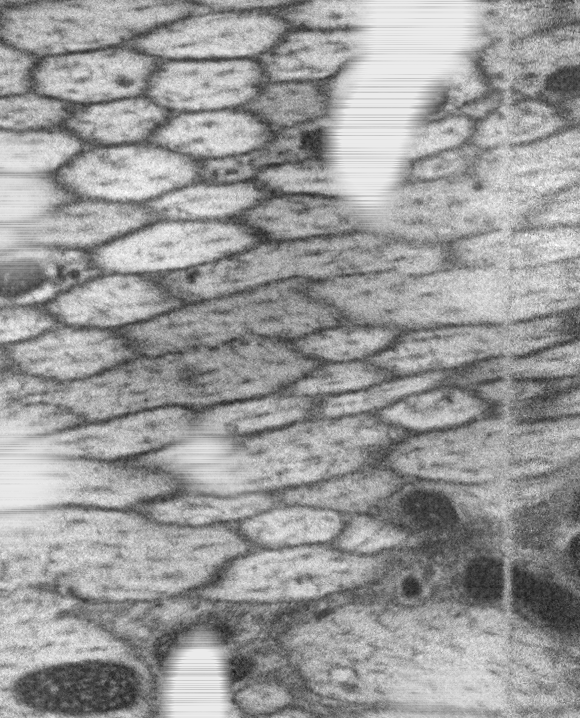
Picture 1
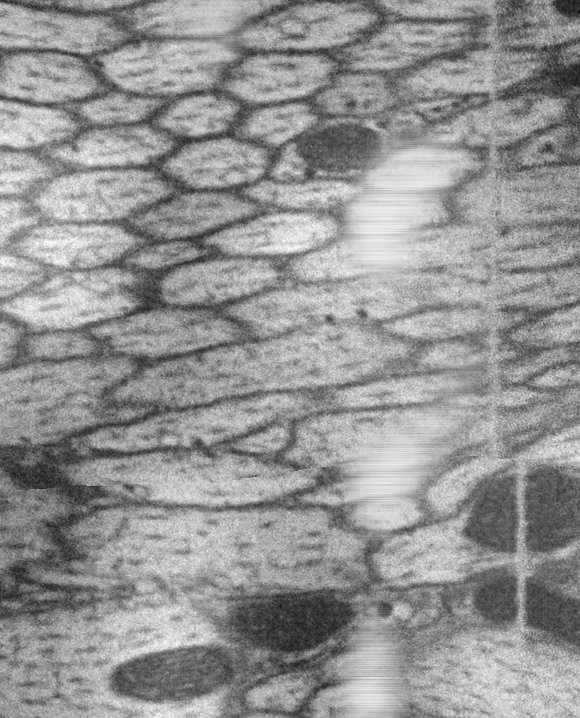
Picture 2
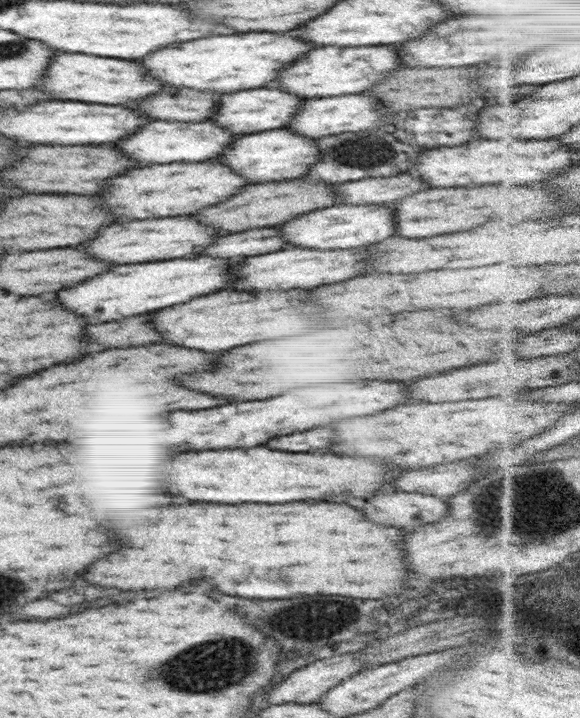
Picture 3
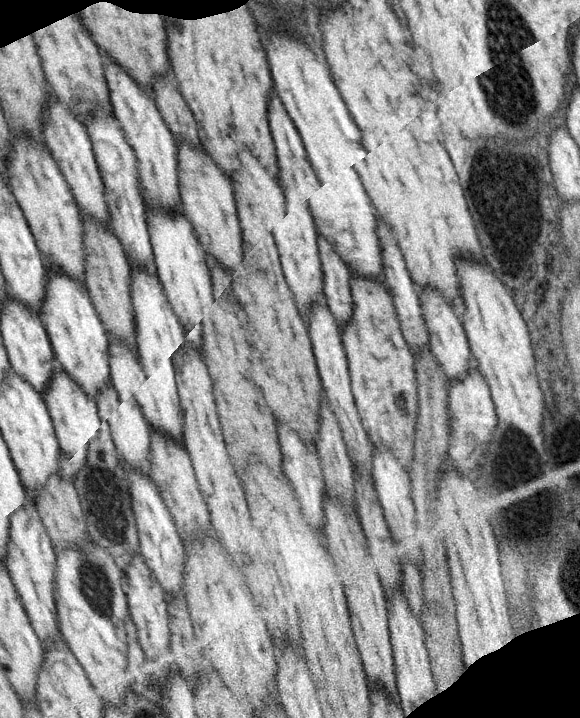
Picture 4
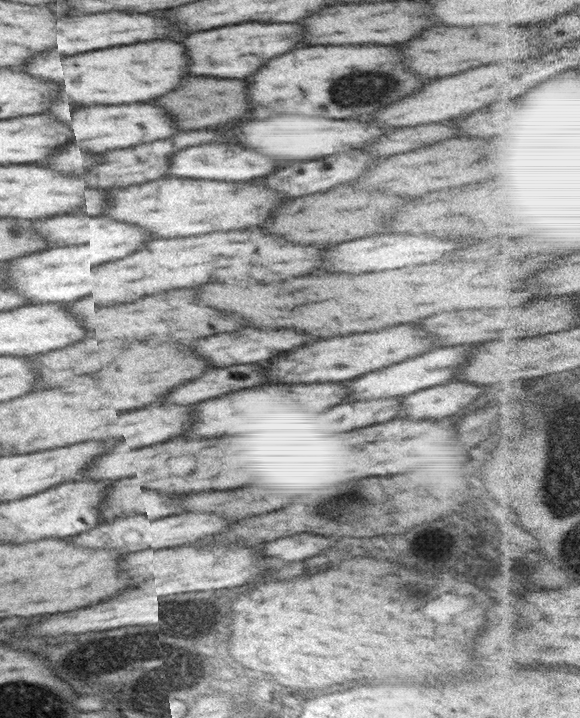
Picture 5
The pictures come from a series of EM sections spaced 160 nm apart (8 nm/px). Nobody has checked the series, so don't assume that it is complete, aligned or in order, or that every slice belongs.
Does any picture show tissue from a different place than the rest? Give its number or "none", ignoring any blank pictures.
none

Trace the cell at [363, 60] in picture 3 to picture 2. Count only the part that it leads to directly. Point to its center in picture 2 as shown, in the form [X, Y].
[268, 79]

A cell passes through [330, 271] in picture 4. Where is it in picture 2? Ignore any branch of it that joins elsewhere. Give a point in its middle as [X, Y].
[270, 440]

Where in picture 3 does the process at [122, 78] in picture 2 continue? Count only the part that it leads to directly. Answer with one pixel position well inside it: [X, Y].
[249, 62]

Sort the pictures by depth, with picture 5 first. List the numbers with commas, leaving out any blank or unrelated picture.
5, 1, 4, 2, 3

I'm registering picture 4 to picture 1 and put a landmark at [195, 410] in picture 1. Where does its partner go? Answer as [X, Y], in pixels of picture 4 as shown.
[287, 258]

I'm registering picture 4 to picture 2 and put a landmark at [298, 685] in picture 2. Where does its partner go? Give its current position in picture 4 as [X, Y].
[575, 221]

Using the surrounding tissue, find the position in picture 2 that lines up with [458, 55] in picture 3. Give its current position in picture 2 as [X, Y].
[445, 56]

